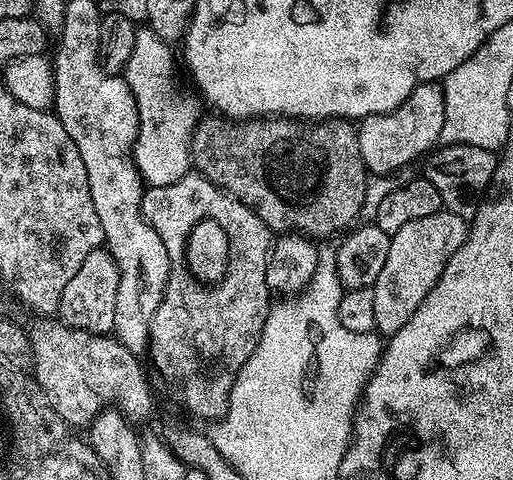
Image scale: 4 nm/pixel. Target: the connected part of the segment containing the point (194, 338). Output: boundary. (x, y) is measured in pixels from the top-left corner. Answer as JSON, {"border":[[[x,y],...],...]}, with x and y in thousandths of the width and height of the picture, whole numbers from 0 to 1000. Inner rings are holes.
{"border":[[[386,356],[363,360],[353,373],[345,373],[345,381],[329,381],[329,390],[288,392],[279,404],[279,452],[294,467],[298,481],[314,490],[314,506],[322,506],[322,523],[333,542],[333,571],[318,608],[318,629],[310,633],[302,660],[294,667],[290,744],[302,750],[304,765],[329,792],[349,794],[357,808],[349,827],[357,833],[359,848],[368,858],[398,869],[404,881],[417,881],[442,863],[454,798],[485,740],[493,740],[532,633],[532,613],[520,596],[520,548],[528,533],[532,479],[478,423],[394,369]],[[405,456],[439,473],[439,490],[450,517],[442,571],[417,590],[384,585],[365,552],[365,492],[384,465]]]}

